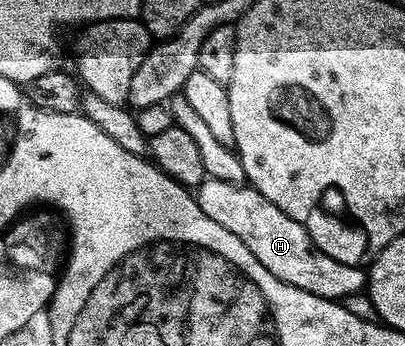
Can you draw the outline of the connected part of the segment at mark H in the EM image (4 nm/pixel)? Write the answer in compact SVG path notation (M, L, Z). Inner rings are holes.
M208 177L200 182L194 193L196 202L214 219L214 223L226 227L230 235L238 235L246 247L250 247L250 255L270 271L282 283L298 287L302 291L310 291L310 295L325 297L331 301L340 301L352 297L363 290L366 285L366 273L359 265L338 263L338 259L330 259L318 249L310 239L310 235L290 215L278 211L270 199L266 199L257 189L245 183L235 185L222 179Z

